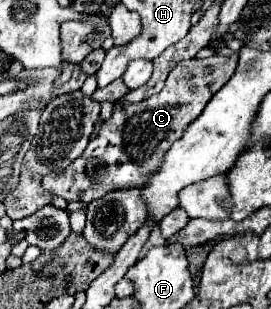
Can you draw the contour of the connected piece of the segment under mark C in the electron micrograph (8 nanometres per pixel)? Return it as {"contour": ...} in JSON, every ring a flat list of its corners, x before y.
{"contour":[[212,56,204,60,180,62,170,74,162,92,146,98,138,104,120,104,116,102,114,114,108,122,102,124,102,130,96,138,88,142,84,154,74,160,66,170,48,174,42,180,42,188,64,200,80,200,90,204,114,190,124,188,142,188,142,182,150,178,162,154,182,136,184,126,200,116,206,102,230,80,238,66,236,56]]}

